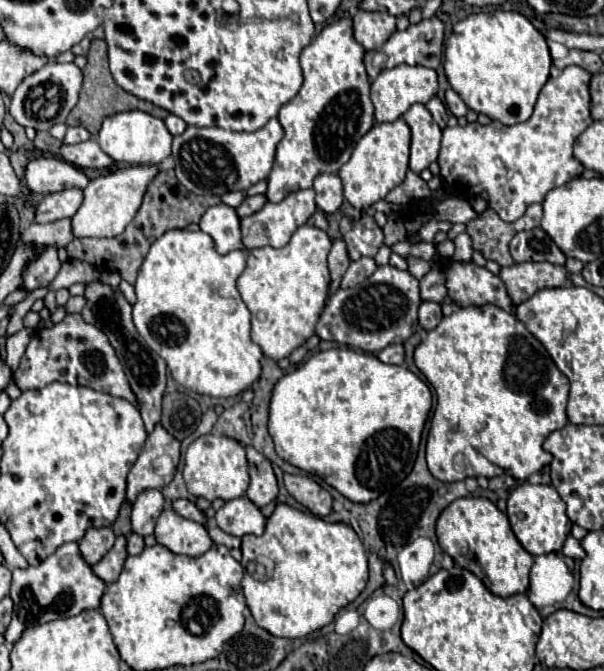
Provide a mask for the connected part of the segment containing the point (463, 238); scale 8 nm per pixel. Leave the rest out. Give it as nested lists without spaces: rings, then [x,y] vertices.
[[[462,232],[462,234],[458,234],[458,236],[454,238],[454,244],[456,244],[456,252],[454,252],[452,260],[470,262],[470,260],[472,260],[472,252],[474,252],[474,248],[472,248],[472,238],[470,238],[466,232]]]

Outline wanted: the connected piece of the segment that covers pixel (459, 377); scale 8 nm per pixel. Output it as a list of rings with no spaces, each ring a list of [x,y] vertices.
[[[498,306],[454,308],[450,316],[444,316],[442,322],[428,332],[428,338],[416,348],[414,360],[436,390],[436,408],[426,444],[428,468],[436,478],[442,482],[458,482],[470,476],[494,478],[510,472],[512,478],[526,480],[552,462],[552,454],[546,452],[542,444],[550,432],[564,428],[568,422],[566,402],[570,382],[530,332],[526,344],[526,326],[516,320],[514,314]]]

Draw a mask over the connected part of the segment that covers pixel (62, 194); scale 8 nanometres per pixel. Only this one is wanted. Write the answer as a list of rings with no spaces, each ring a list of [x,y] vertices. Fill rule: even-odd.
[[[78,188],[46,194],[34,208],[34,222],[48,224],[62,218],[72,218],[72,214],[80,206],[80,198],[82,198],[82,190]]]

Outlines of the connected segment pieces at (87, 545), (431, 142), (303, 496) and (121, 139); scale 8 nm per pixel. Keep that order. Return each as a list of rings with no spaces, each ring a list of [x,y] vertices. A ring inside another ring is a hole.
[[[88,528],[86,536],[78,542],[82,558],[94,566],[114,546],[114,538],[112,528]]]
[[[412,104],[408,112],[402,114],[402,120],[410,126],[412,144],[410,144],[410,170],[422,172],[430,162],[438,158],[442,130],[434,122],[432,114],[424,104]]]
[[[284,474],[284,486],[312,514],[316,514],[320,518],[330,514],[330,510],[332,510],[332,496],[320,484],[316,484],[312,478]]]
[[[134,110],[134,112],[120,112],[114,116],[108,116],[102,122],[100,134],[98,134],[100,148],[116,162],[124,164],[160,164],[164,158],[170,156],[170,144],[172,134],[164,126],[160,118],[154,118],[146,112]]]

